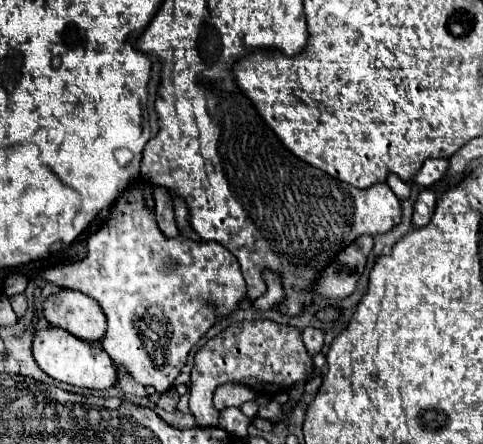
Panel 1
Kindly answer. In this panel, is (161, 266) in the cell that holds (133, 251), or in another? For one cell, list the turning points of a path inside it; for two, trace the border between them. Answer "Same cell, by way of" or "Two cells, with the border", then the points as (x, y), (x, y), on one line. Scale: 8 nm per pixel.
Same cell, by way of (144, 253), (151, 264)

